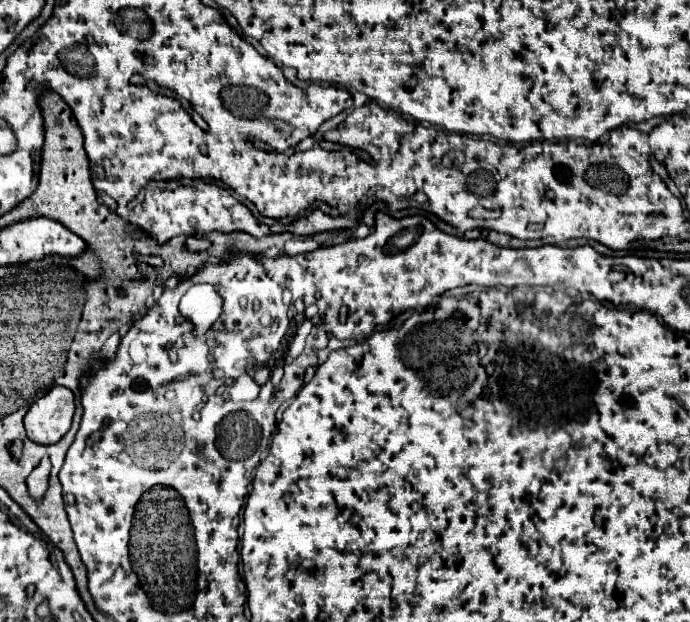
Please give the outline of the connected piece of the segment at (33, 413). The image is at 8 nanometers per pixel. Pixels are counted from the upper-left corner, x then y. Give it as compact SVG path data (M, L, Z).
M53 386L39 398L25 416L27 436L37 444L55 444L71 428L75 414L75 394L65 386Z

